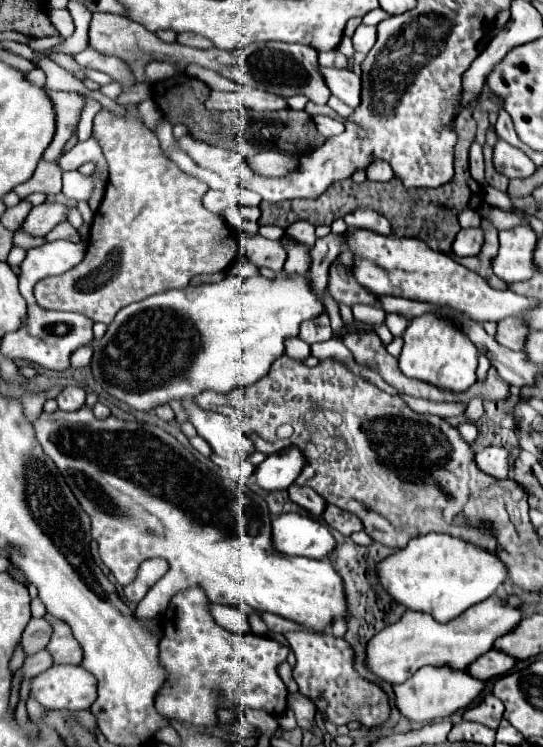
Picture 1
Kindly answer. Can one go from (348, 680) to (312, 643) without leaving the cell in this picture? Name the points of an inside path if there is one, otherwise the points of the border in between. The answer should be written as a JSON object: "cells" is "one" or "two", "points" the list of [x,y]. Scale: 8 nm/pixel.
{"cells":"one","points":[[338,658]]}

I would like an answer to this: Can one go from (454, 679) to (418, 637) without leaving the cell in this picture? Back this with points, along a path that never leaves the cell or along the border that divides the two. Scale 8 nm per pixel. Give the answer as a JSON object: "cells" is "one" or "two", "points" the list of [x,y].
{"cells":"two","points":[[394,685],[403,684],[419,668],[424,668],[425,666],[434,666],[435,668],[448,666],[453,670],[465,669]]}

